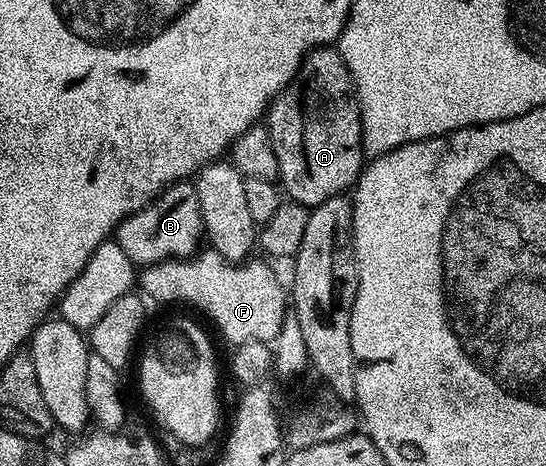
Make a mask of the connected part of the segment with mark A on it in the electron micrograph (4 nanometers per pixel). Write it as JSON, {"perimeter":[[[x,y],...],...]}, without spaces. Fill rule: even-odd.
{"perimeter":[[[333,46],[317,47],[307,54],[294,80],[274,96],[264,126],[272,137],[272,149],[276,149],[281,190],[293,202],[303,203],[305,207],[313,209],[332,197],[349,192],[358,182],[364,166],[358,96],[354,94],[354,82],[346,62]]]}

